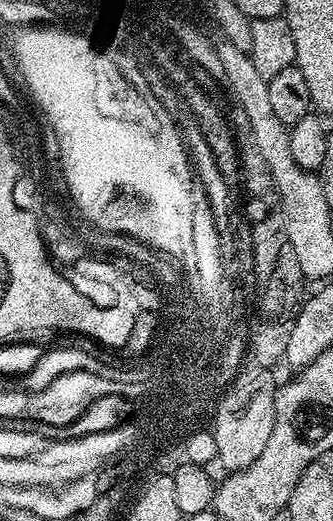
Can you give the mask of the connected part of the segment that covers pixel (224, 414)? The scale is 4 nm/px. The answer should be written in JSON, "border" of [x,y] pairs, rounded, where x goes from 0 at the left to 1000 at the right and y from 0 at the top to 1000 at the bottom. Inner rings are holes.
{"border":[[[799,710],[787,716],[754,716],[724,727],[712,750],[691,758],[691,766],[658,789],[655,816],[637,829],[649,846],[652,887],[667,889],[670,906],[739,904],[817,841],[817,816],[829,816],[829,733],[823,712]]]}

